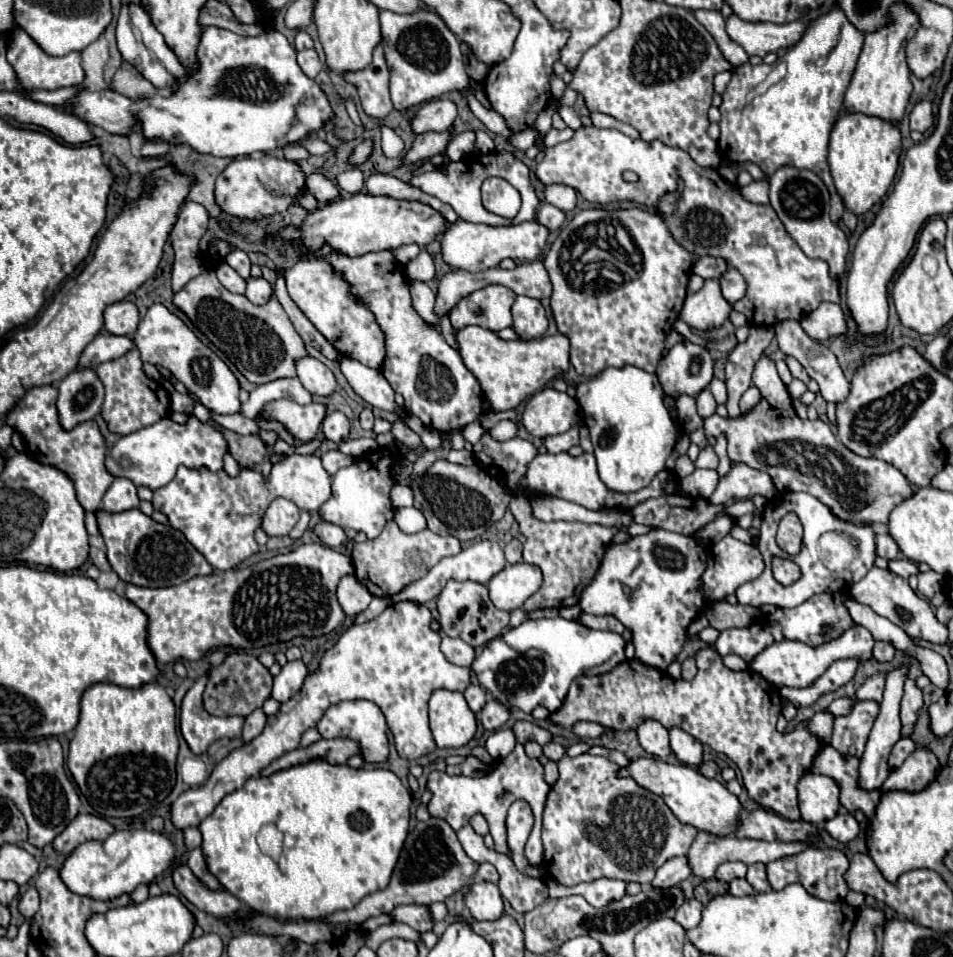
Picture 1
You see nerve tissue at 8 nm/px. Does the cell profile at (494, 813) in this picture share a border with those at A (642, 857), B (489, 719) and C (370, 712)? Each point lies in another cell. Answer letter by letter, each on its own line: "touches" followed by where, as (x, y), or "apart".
A: touches (541, 825)
B: apart
C: apart

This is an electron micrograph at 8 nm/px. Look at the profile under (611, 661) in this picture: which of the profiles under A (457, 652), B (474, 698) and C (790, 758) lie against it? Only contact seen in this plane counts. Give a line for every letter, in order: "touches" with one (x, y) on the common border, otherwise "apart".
A: touches (474, 659)
B: touches (484, 690)
C: touches (586, 675)

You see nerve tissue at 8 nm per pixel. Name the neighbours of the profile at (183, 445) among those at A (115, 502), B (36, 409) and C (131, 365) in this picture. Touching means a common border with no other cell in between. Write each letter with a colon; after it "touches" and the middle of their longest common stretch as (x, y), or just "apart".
A: touches (127, 478)
B: touches (105, 466)
C: touches (146, 425)

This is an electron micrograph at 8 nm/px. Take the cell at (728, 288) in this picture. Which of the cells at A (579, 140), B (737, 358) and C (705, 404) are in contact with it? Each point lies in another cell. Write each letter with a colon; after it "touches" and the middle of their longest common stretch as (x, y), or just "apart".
A: touches (744, 282)
B: apart
C: apart

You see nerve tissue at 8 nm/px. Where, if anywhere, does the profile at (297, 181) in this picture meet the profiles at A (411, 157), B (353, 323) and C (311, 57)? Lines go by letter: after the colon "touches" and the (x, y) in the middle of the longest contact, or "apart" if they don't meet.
A: apart
B: apart
C: apart

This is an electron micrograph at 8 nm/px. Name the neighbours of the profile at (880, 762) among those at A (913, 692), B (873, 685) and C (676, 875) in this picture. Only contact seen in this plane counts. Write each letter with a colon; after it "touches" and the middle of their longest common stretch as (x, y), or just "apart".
A: touches (899, 708)
B: touches (883, 688)
C: apart

